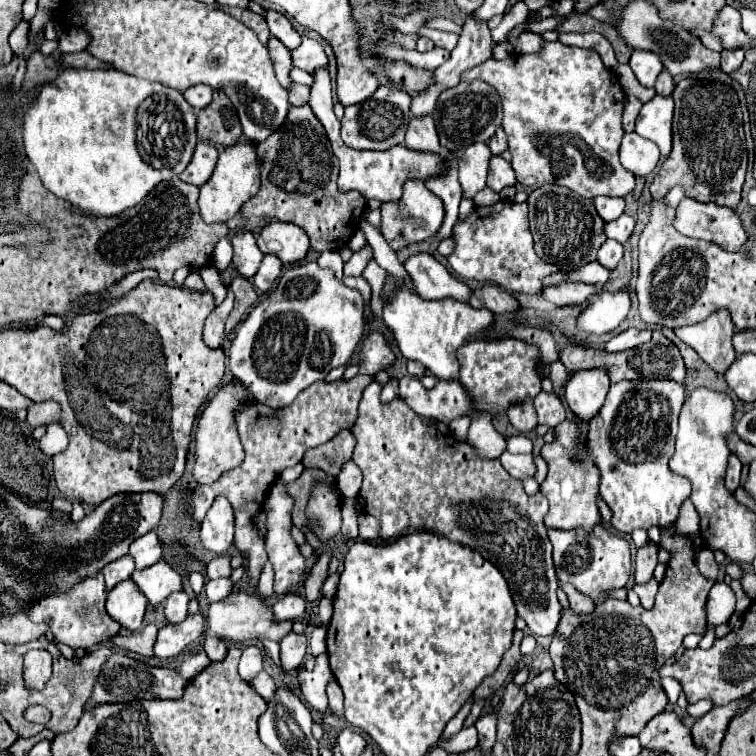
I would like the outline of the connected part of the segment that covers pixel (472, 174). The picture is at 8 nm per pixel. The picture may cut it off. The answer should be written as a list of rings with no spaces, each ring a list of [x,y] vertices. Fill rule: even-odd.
[[[484,142],[472,144],[462,152],[459,158],[458,179],[462,184],[464,198],[474,198],[474,194],[486,186],[490,156],[492,152],[488,150],[488,144]]]

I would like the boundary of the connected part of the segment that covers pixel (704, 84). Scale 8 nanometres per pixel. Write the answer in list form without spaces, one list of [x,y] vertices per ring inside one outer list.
[[[684,78],[676,84],[672,98],[676,102],[674,108],[674,146],[670,156],[664,160],[660,172],[650,184],[650,194],[654,198],[664,198],[670,188],[684,186],[686,196],[698,200],[698,202],[714,202],[718,206],[734,208],[740,202],[740,192],[744,184],[746,174],[746,140],[744,140],[744,128],[742,128],[742,110],[740,100],[732,86],[726,86],[718,80],[696,80],[696,78]]]

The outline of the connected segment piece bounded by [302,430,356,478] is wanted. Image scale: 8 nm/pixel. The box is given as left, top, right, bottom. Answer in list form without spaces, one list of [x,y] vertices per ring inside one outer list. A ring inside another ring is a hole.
[[[342,430],[336,438],[332,438],[330,442],[316,446],[312,450],[308,450],[302,458],[304,468],[318,468],[322,472],[326,472],[328,476],[338,476],[342,466],[352,458],[352,450],[354,450],[354,436],[350,430]]]

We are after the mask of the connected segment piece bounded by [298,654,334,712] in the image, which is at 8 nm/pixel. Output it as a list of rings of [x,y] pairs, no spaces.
[[[322,654],[316,658],[316,666],[314,670],[304,670],[298,668],[298,682],[300,682],[300,690],[306,698],[306,702],[314,708],[324,712],[328,708],[328,696],[326,696],[326,684],[328,680],[332,680],[334,674],[328,666],[328,656]]]

